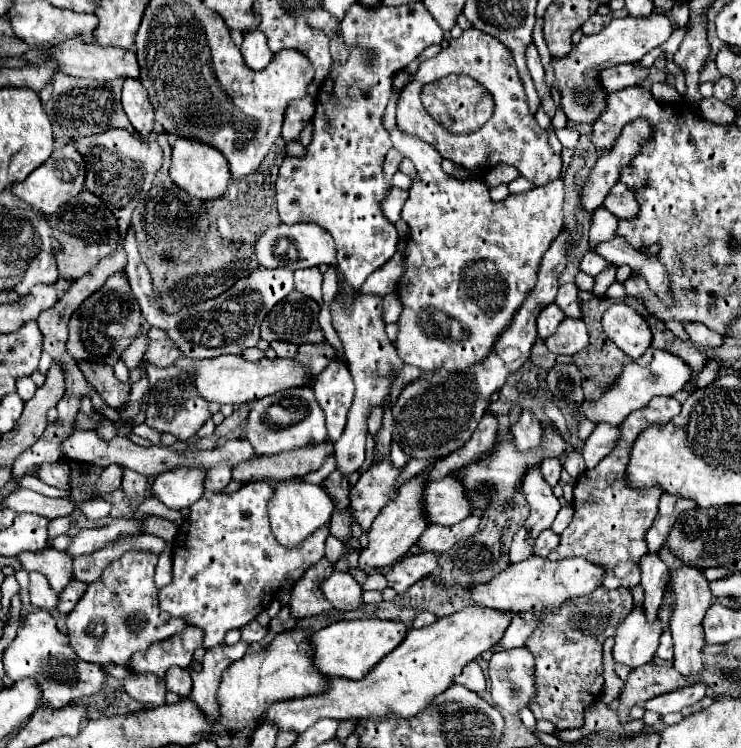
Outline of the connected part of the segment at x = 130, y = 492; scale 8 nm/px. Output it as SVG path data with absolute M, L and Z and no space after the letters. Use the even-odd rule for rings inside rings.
M123 468L125 472L123 472L123 490L125 490L125 494L127 496L145 496L145 476L141 476L141 474L137 474L137 472L133 472L133 470L129 470L129 468Z

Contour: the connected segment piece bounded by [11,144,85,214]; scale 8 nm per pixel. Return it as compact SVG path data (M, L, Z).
M67 144L55 148L53 154L41 164L41 168L37 168L37 172L33 172L29 178L13 184L11 192L23 202L27 202L29 206L33 206L33 210L43 214L53 214L61 204L65 204L65 200L77 196L77 192L83 190L83 182L85 182L85 164L77 148L73 144Z

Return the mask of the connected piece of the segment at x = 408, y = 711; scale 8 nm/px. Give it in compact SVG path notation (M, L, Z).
M467 606L451 616L437 618L431 626L409 630L403 644L397 646L397 652L389 652L389 656L385 656L385 660L381 660L381 664L377 664L377 668L365 676L365 680L331 678L331 690L325 692L325 696L277 702L267 710L265 718L277 722L281 730L291 728L295 732L305 732L321 718L347 720L385 716L387 712L411 718L417 712L423 712L433 696L445 692L453 684L453 678L463 672L469 660L477 660L485 650L497 644L513 616L515 612Z

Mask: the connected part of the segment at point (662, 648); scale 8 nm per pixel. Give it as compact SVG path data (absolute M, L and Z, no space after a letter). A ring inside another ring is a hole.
M663 630L663 634L661 634L661 644L657 648L657 656L661 660L671 660L673 658L673 640L671 640L669 630Z

